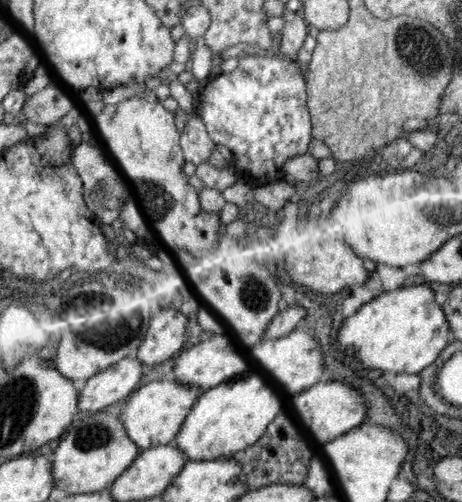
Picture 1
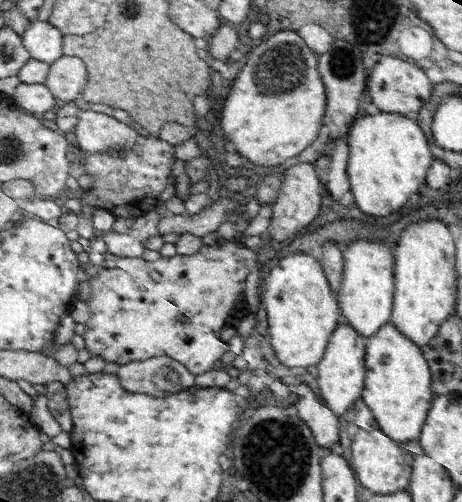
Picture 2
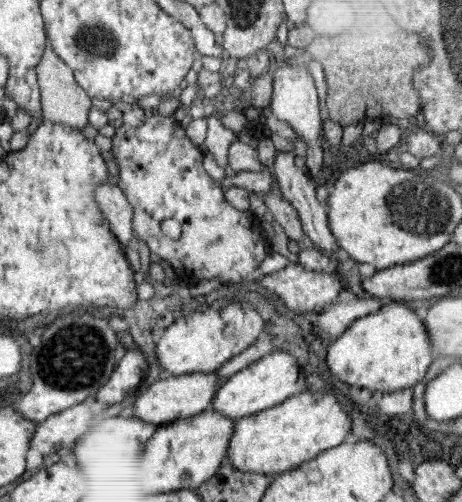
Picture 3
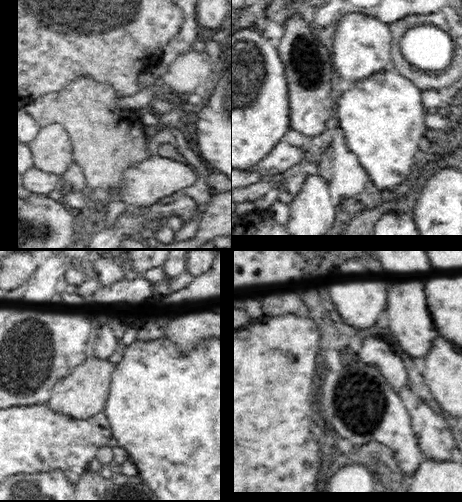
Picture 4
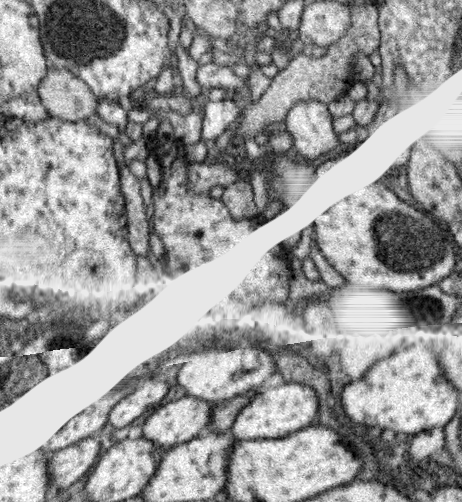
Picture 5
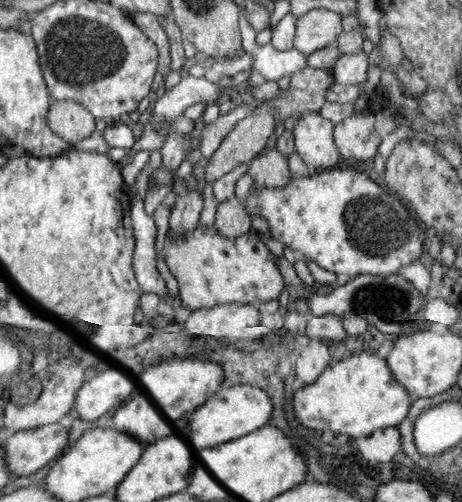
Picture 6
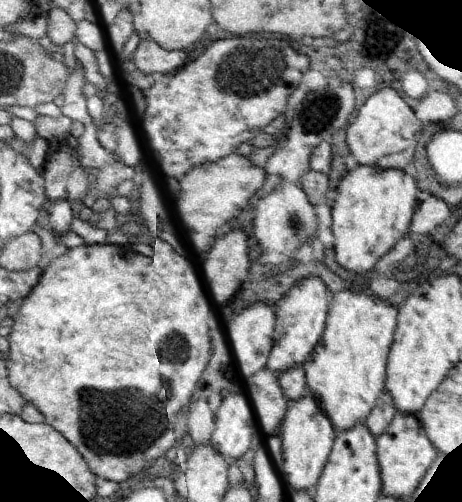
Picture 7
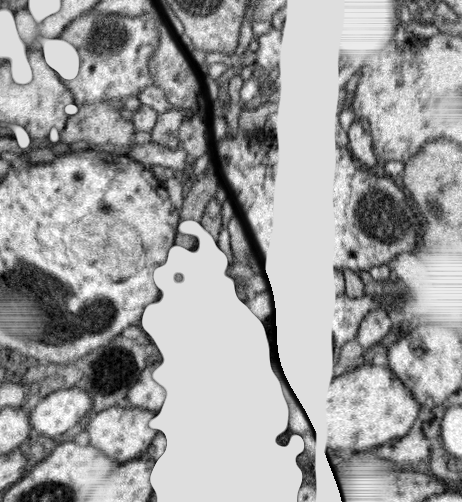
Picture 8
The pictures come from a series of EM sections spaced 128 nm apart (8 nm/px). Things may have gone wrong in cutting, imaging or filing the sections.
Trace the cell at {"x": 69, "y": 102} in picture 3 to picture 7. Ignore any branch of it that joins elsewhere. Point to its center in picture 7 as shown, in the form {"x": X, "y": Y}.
{"x": 22, "y": 253}

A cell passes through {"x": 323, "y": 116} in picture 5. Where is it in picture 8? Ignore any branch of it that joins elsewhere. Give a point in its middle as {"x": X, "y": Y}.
{"x": 360, "y": 143}

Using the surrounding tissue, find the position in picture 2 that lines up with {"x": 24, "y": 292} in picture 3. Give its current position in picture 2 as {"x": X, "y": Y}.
{"x": 202, "y": 481}

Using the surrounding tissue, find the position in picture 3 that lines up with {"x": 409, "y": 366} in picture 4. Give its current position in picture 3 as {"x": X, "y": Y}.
{"x": 113, "y": 411}

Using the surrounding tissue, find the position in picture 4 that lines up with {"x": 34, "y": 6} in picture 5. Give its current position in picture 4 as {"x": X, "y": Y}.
{"x": 1, "y": 407}

